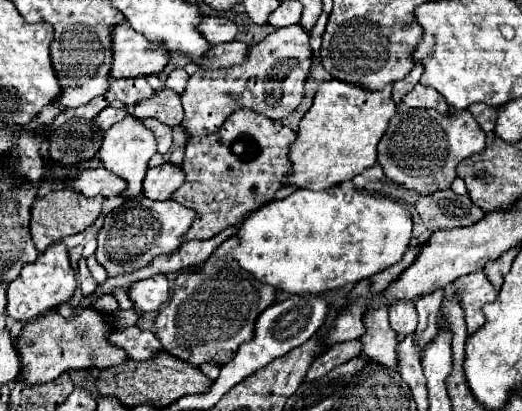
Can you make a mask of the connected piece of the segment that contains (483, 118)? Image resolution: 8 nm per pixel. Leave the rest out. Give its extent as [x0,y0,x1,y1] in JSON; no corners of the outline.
[469,104,497,132]

